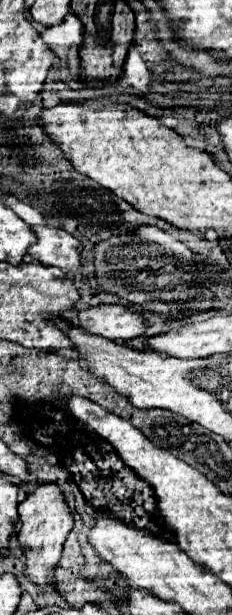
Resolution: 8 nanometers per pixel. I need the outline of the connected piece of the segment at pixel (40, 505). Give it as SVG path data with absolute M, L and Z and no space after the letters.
M54 483L38 485L36 491L18 505L18 513L22 523L18 531L18 547L24 551L24 557L26 557L26 575L34 585L38 585L40 589L46 589L48 585L54 583L54 569L60 561L62 545L74 527L72 513L68 511L64 495Z

